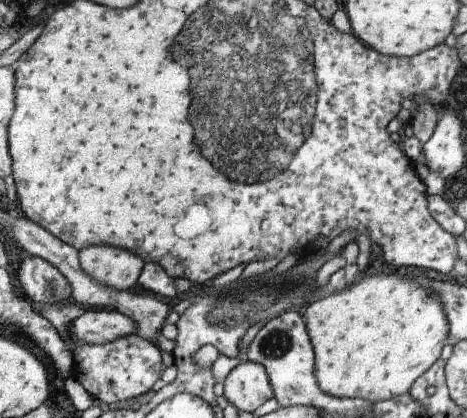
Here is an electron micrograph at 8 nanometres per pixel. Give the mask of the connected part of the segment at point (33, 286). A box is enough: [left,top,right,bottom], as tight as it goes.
[19,256,72,304]

